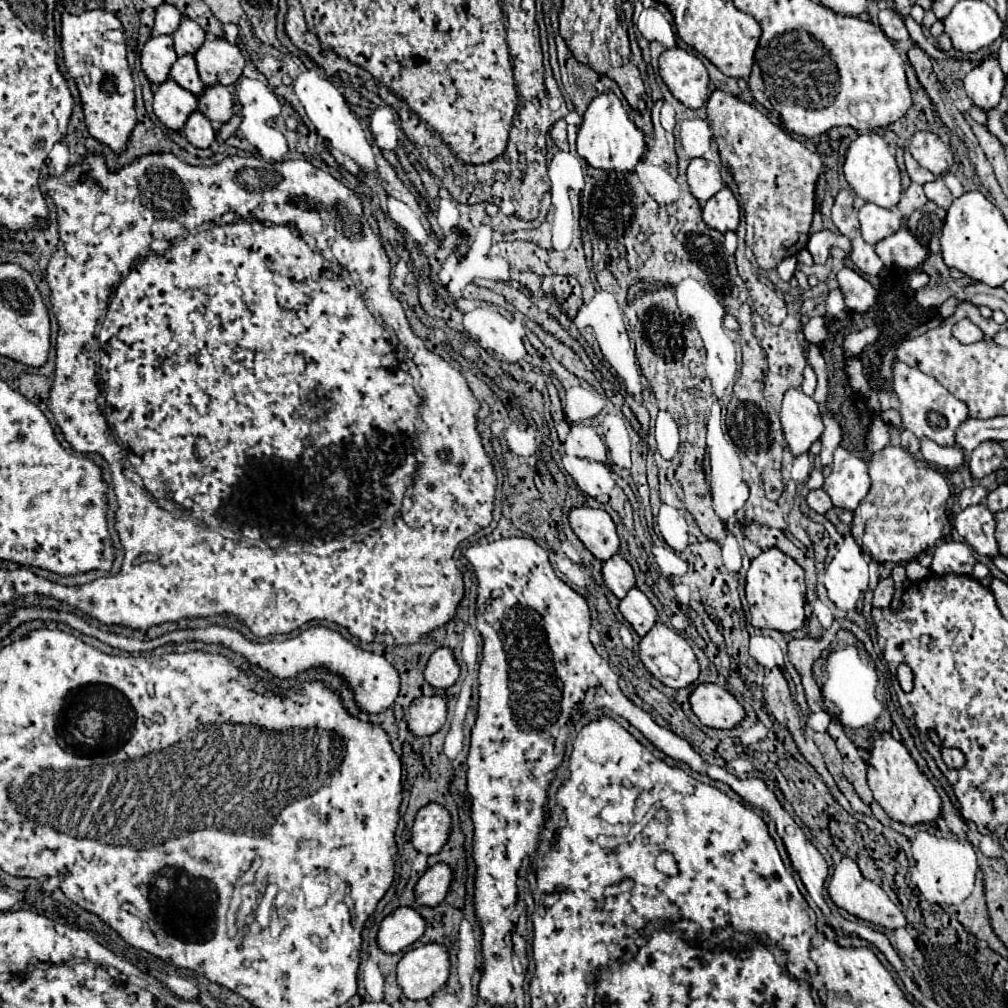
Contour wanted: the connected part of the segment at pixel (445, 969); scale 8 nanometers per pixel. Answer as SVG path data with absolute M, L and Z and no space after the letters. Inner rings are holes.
M429 943L407 951L397 963L397 983L407 999L429 999L449 977L449 955L443 945Z

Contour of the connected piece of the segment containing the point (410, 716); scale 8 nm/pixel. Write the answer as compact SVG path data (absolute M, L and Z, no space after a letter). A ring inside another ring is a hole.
M439 695L419 697L405 709L405 721L415 737L429 737L437 733L447 719L445 699Z

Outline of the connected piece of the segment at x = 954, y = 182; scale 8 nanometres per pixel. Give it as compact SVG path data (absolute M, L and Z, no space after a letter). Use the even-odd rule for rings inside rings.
M945 173L945 175L943 175L943 183L945 183L945 185L947 185L947 189L953 193L953 197L961 197L961 195L965 193L965 189L963 189L961 181L959 181L953 173Z

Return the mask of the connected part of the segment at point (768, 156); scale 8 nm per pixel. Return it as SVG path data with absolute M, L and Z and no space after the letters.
M723 91L711 93L707 101L707 123L719 147L721 165L733 175L733 181L739 187L739 199L747 223L745 245L755 253L755 259L761 269L775 269L783 259L793 257L807 247L809 227L815 213L815 183L823 173L821 157L819 153L809 151L789 133L785 133L783 127L771 123L771 119L761 111L757 111L753 105L743 103L735 95Z

